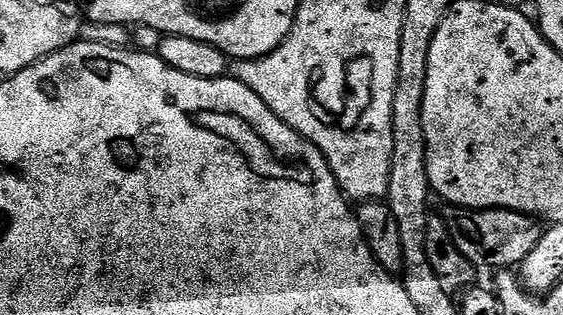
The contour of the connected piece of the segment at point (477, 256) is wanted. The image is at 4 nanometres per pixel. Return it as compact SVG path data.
M455 206L449 210L450 215L445 216L445 221L450 226L452 241L456 241L456 249L460 249L476 269L517 268L536 247L544 232L543 224L535 216L525 215L522 211L506 211L503 207L475 209Z

